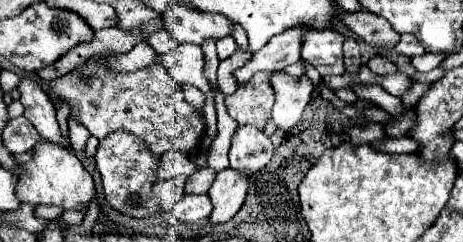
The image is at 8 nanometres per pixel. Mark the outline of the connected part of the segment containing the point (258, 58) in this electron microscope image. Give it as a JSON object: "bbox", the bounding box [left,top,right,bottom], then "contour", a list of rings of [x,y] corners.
{"bbox":[235,25,309,83],"contour":[[[305,25],[289,27],[287,31],[275,35],[263,49],[253,53],[253,59],[235,71],[237,83],[249,81],[257,71],[281,71],[283,67],[297,63],[301,59],[303,35],[309,31]]]}

